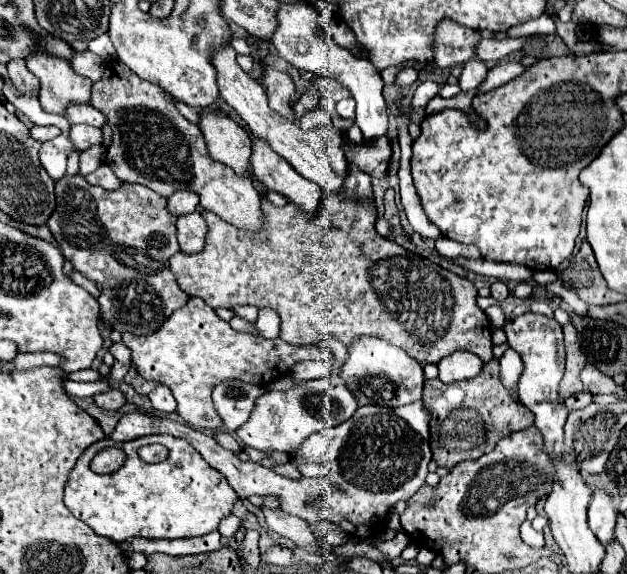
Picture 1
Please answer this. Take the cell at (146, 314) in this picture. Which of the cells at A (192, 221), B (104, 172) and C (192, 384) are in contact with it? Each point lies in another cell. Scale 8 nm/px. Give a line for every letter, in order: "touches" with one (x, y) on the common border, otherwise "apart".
A: touches (176, 236)
B: touches (101, 187)
C: touches (159, 326)

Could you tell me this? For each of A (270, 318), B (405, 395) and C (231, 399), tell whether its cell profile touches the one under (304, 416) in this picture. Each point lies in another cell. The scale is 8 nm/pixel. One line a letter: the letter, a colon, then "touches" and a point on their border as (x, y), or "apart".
A: apart
B: touches (348, 389)
C: touches (250, 411)

